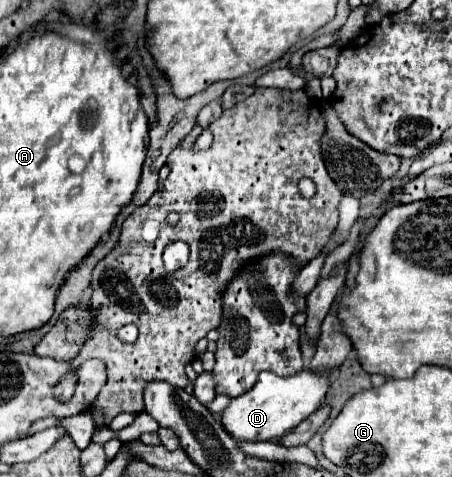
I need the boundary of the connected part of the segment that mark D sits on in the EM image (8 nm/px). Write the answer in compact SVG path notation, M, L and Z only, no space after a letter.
M304 368L300 374L294 374L292 378L280 378L272 372L262 372L252 390L230 400L230 404L220 412L218 422L232 438L240 442L278 440L318 410L324 394L330 388L330 380L330 376L310 372L308 368Z

